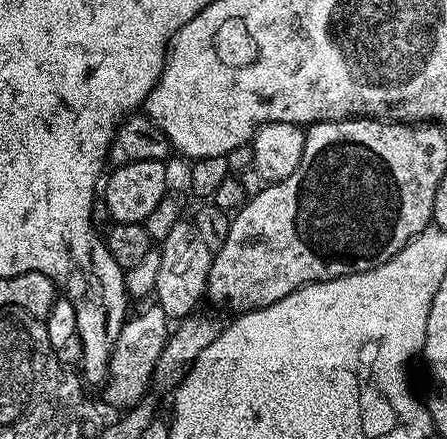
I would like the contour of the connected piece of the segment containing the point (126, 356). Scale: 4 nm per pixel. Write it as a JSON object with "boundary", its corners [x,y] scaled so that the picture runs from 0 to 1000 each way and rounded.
{"boundary":[[[338,695],[329,708],[309,720],[284,724],[268,749],[268,768],[251,795],[246,815],[246,852],[233,877],[237,909],[255,927],[289,932],[302,927],[338,888],[345,868],[349,822],[358,815],[358,795],[367,795],[376,761],[376,724],[367,706],[351,695]]]}

